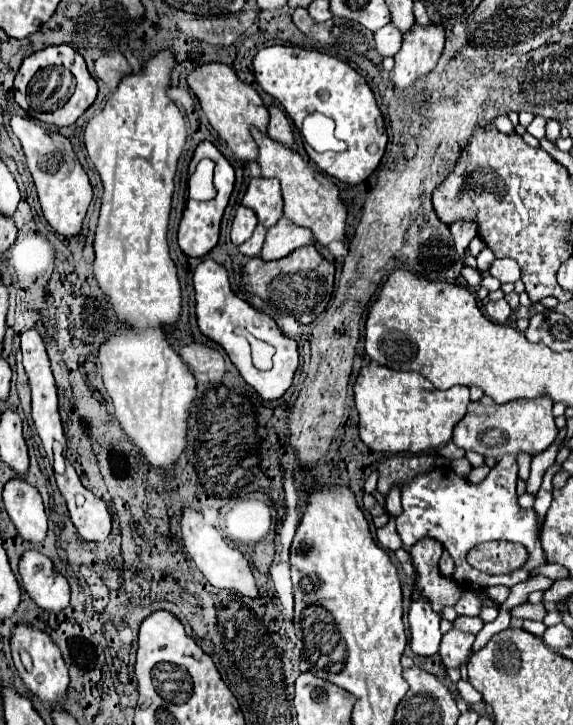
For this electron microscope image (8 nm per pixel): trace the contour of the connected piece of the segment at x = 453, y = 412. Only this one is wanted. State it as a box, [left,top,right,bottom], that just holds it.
[354,362,470,454]

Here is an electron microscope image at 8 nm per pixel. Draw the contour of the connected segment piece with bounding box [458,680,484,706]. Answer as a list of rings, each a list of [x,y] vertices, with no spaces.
[[[460,680],[460,682],[458,682],[458,690],[460,690],[460,696],[462,696],[470,706],[476,706],[476,704],[482,704],[482,702],[484,702],[484,700],[482,700],[482,694],[480,694],[470,682]]]

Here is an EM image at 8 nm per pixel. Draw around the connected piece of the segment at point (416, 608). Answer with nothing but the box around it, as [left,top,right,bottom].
[408,594,440,656]

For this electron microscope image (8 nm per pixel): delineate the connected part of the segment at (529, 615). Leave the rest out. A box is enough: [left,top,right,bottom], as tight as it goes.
[512,602,548,622]

